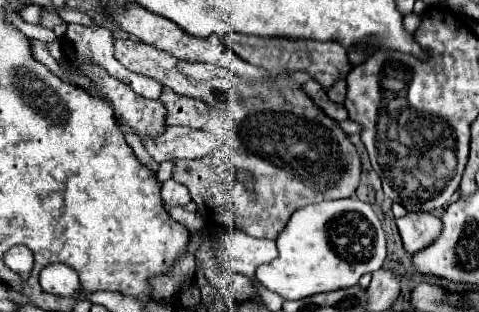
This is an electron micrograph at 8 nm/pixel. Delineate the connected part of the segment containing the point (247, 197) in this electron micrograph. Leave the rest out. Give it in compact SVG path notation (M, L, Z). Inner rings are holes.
M115 39L115 59L129 71L147 75L175 93L211 101L213 111L221 111L223 99L229 101L233 133L229 133L225 149L193 161L179 159L173 173L175 181L189 187L197 211L203 217L213 213L217 225L237 227L259 239L277 239L297 209L325 199L343 199L357 191L361 161L353 143L291 77L275 79L267 85L247 83L217 65L179 61L135 39ZM237 169L247 169L255 175L255 195L235 183Z

